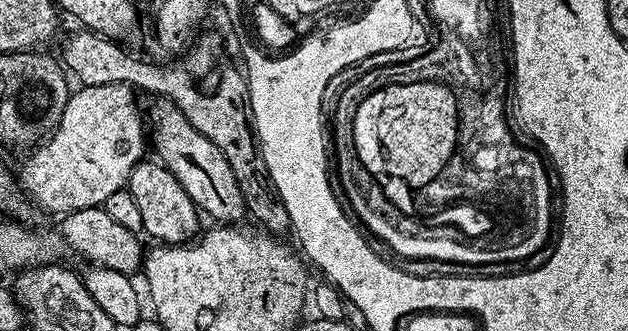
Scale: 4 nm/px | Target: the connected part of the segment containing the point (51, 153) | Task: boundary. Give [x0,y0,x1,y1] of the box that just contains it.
[17,85,145,215]

